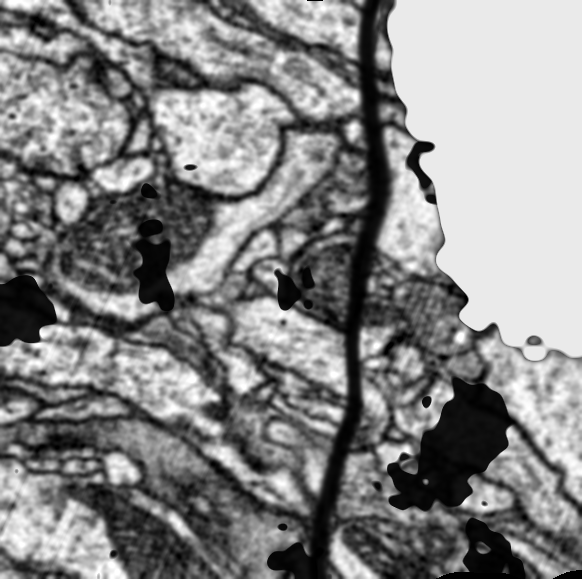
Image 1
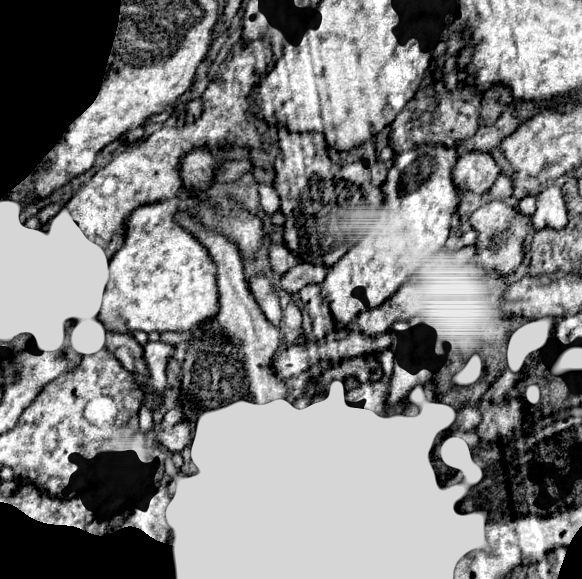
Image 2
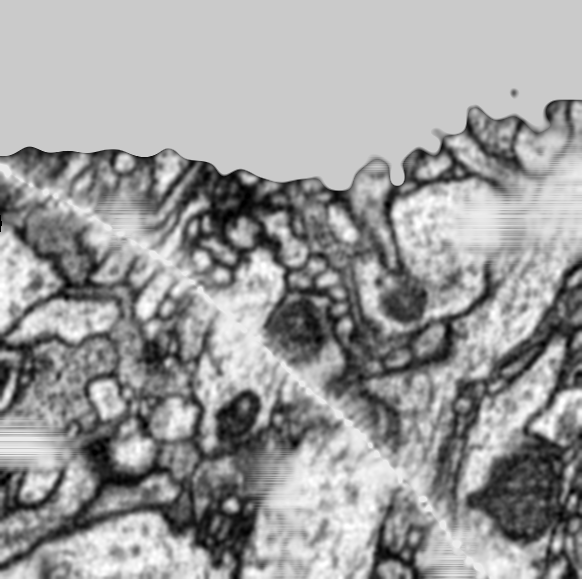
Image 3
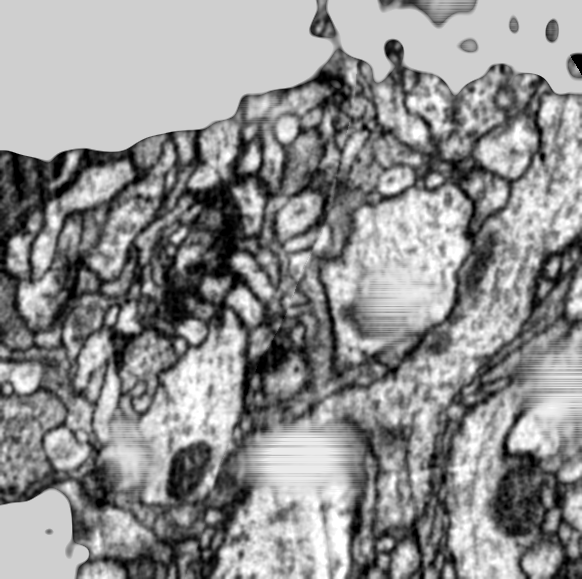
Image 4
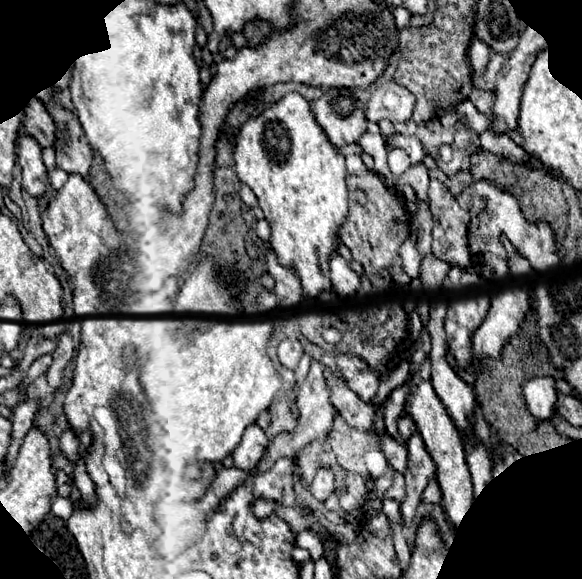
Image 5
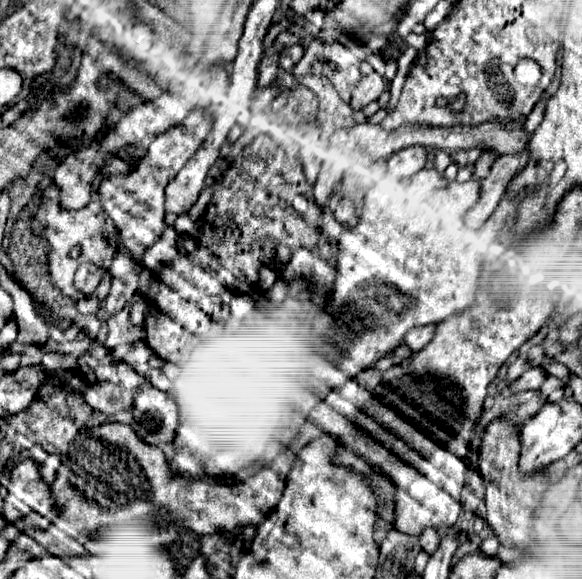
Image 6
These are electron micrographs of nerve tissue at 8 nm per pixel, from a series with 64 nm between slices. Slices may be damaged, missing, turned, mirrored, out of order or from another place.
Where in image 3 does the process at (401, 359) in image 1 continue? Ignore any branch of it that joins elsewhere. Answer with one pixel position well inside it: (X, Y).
(173, 420)

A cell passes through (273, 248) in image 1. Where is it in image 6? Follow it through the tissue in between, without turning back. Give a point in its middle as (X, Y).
(345, 213)

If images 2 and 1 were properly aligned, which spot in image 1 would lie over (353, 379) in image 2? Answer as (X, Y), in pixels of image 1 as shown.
(196, 364)

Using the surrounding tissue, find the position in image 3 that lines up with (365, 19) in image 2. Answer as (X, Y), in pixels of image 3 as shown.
(326, 545)

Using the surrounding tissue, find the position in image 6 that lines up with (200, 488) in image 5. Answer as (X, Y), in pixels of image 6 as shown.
(473, 152)

